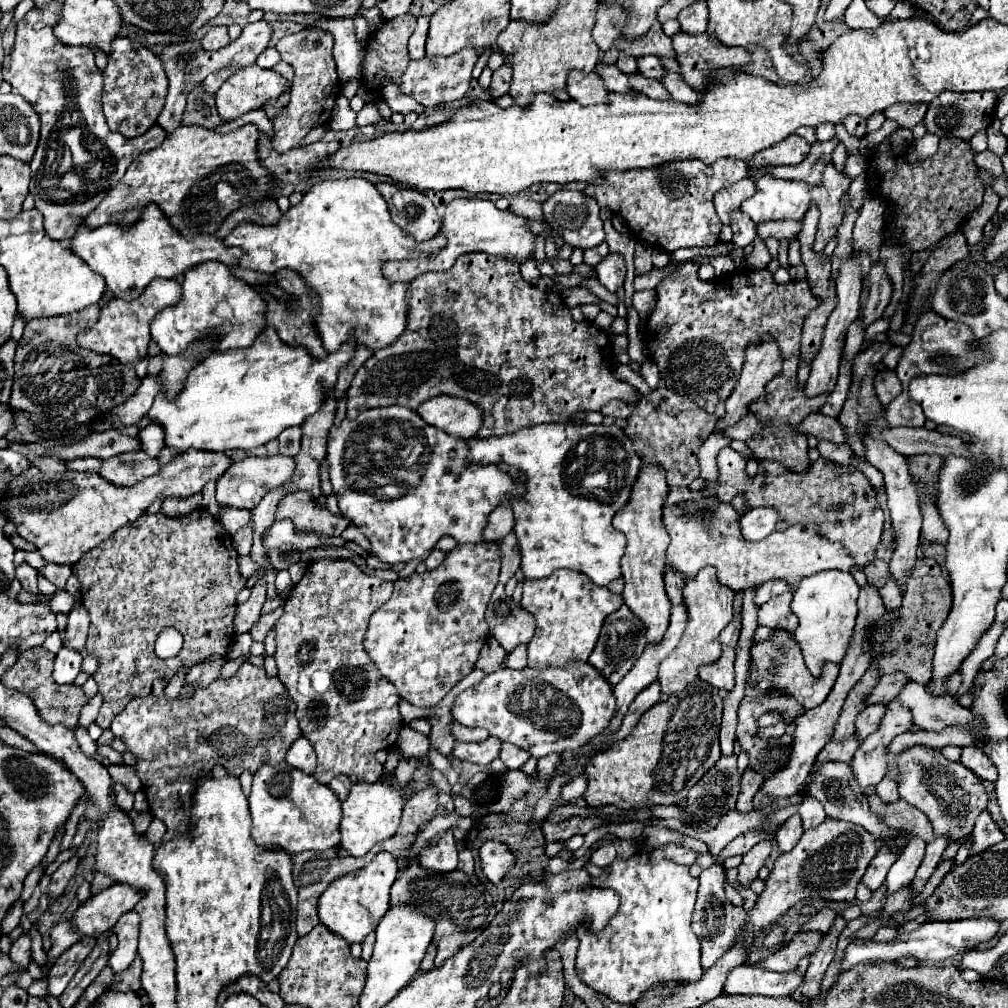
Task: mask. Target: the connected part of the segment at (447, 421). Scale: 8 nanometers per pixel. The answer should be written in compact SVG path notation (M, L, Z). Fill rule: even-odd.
M438 396L418 406L416 410L428 424L444 430L446 434L458 438L474 438L478 428L482 428L482 412L476 404L470 404L462 398Z

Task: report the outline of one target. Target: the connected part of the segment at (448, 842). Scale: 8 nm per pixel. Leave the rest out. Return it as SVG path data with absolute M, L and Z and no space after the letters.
M446 832L436 844L428 844L416 856L418 864L430 868L434 872L450 872L456 870L458 864L458 850L452 832Z

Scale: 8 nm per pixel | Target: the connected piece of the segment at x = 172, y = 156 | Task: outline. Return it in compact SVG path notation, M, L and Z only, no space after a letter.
M178 126L158 148L140 154L126 170L124 178L106 194L106 198L86 216L90 228L110 222L122 226L134 224L144 206L154 202L166 214L170 224L184 236L200 232L214 234L224 218L236 208L262 200L276 186L256 158L258 128L240 126L228 134L218 134L204 126Z

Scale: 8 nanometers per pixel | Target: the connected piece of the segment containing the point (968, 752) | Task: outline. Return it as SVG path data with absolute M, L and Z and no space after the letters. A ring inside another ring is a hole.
M962 748L962 756L960 756L960 762L972 770L976 776L984 778L984 780L990 780L994 782L996 780L996 768L994 768L994 762L990 760L990 756L986 756L986 752L982 752L980 748Z

